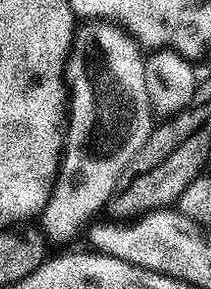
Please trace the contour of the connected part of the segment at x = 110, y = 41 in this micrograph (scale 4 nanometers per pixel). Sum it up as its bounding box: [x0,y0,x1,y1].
[42,18,154,248]

